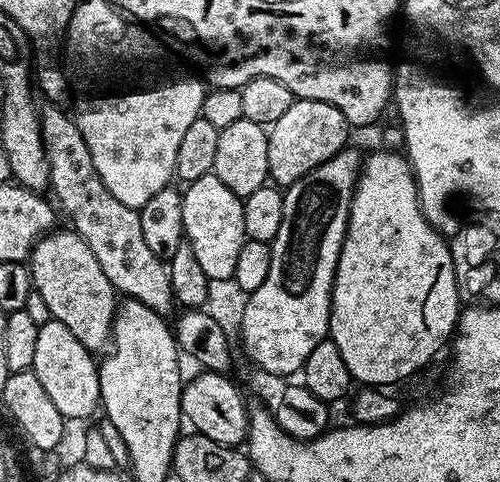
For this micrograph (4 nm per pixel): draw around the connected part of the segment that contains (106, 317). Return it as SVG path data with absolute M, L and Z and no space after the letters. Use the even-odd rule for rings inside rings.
M73 230L60 231L49 232L32 247L32 287L46 302L51 319L62 322L62 326L66 326L66 330L70 330L88 352L103 353L112 339L112 319L116 316L118 293L106 278L105 271L98 266L98 260L86 242Z

